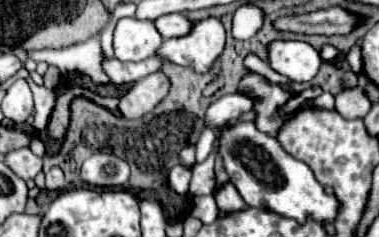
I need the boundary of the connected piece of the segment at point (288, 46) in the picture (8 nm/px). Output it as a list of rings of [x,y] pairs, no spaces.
[[[271,40],[267,44],[269,66],[279,74],[287,76],[291,82],[307,82],[311,80],[319,66],[319,52],[301,40]]]

